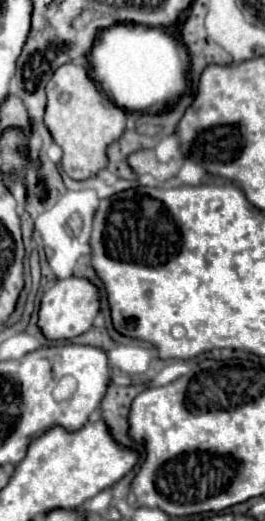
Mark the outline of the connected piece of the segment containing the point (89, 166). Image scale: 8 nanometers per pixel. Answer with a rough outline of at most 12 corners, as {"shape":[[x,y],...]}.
{"shape":[[80,65],[46,85],[44,123],[72,179],[108,165],[126,131]]}

